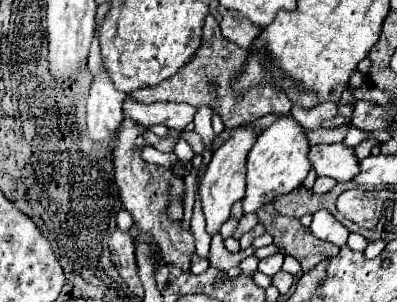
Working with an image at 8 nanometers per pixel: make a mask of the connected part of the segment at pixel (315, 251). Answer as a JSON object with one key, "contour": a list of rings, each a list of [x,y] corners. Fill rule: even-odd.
{"contour":[[[266,204],[258,210],[258,220],[264,224],[266,232],[272,234],[274,244],[288,256],[294,256],[302,272],[312,270],[324,258],[330,258],[330,242],[316,238],[310,228],[302,226],[298,218],[282,216],[274,210],[274,204]]]}

